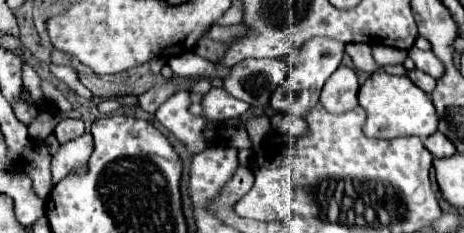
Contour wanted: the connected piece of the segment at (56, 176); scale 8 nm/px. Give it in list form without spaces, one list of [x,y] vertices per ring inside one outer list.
[[[84,133],[82,137],[76,137],[60,145],[56,155],[52,155],[52,187],[50,189],[54,189],[58,181],[62,181],[74,167],[84,165],[90,159],[90,153],[92,153],[90,133]]]

